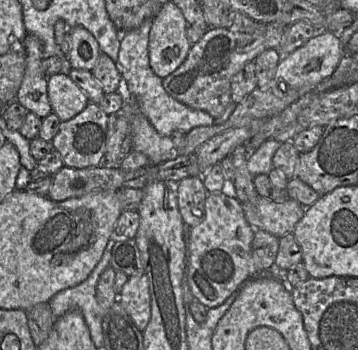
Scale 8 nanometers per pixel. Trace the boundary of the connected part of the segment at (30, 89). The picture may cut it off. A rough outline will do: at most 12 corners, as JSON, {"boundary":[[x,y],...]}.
{"boundary":[[29,33],[16,101],[38,117],[52,112],[42,44]]}

